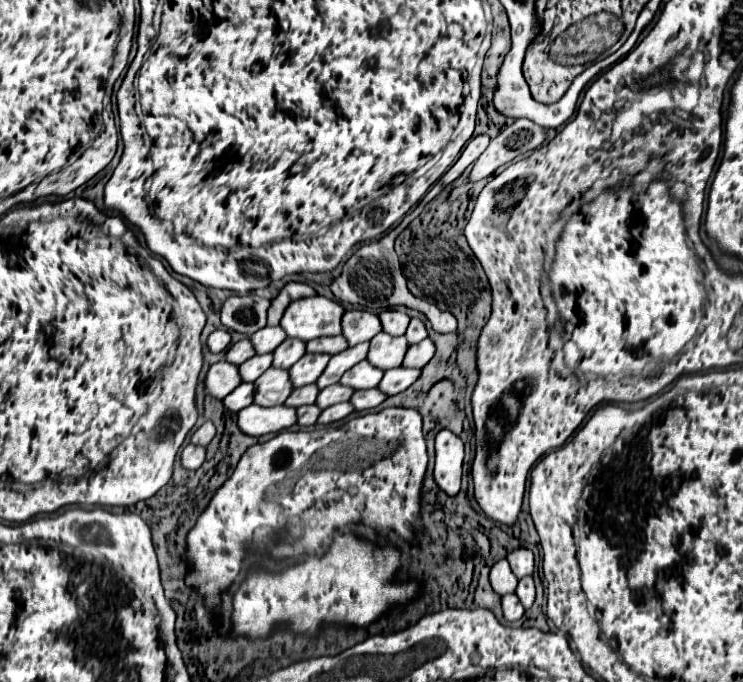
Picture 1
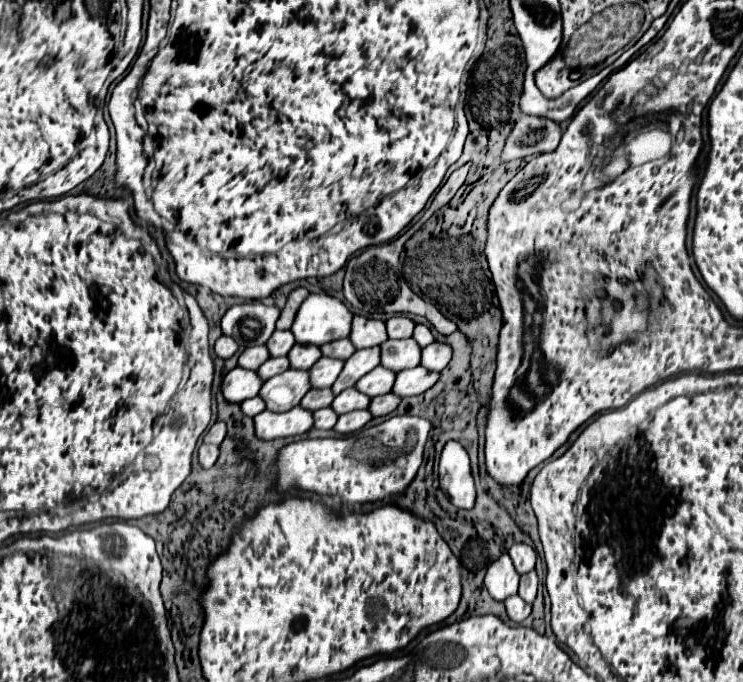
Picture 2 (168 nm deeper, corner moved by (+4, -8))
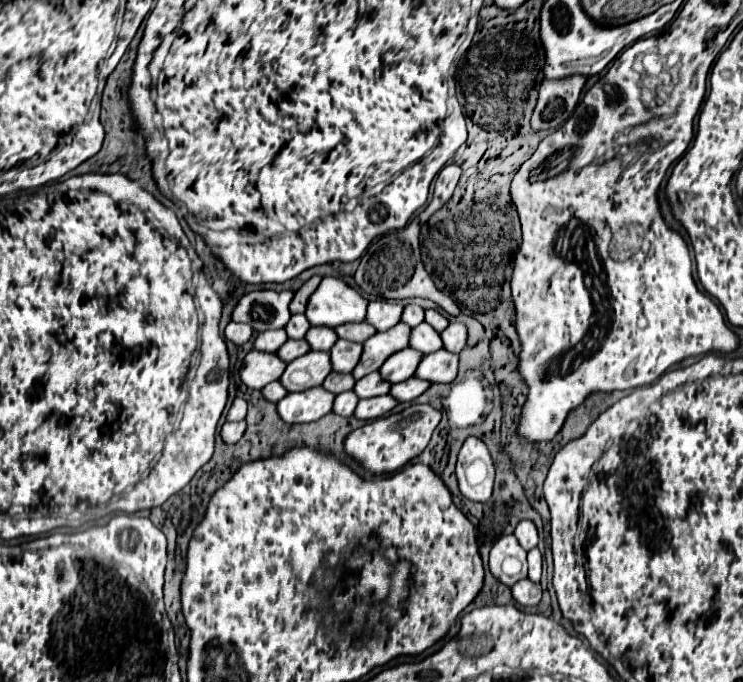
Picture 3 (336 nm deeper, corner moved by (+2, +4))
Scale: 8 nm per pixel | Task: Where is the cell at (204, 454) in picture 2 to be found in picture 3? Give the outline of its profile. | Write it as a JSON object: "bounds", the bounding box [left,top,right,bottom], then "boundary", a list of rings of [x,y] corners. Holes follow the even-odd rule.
{"bounds":[221,420,247,444],"boundary":[[[241,420],[241,422],[227,422],[227,424],[223,426],[223,430],[221,430],[221,436],[223,436],[223,440],[225,440],[227,444],[235,444],[235,442],[239,442],[241,436],[245,434],[245,428],[247,428],[245,420]]]}

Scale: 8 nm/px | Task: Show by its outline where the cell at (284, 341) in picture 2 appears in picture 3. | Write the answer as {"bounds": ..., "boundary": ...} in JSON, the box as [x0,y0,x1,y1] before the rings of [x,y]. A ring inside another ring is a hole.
{"bounds":[285,314,311,338],"boundary":[[[295,314],[295,316],[289,320],[289,324],[285,326],[289,338],[305,338],[305,332],[307,332],[309,328],[311,328],[311,324],[309,324],[309,320],[307,320],[305,314]]]}

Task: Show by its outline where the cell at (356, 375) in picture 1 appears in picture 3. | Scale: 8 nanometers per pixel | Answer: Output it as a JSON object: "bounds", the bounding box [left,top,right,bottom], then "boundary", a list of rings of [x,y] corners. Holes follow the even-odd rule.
{"bounds":[379,348,423,384],"boundary":[[[405,348],[405,350],[395,352],[393,356],[389,356],[379,372],[391,384],[409,380],[413,376],[413,372],[417,370],[417,364],[421,362],[421,356],[423,354],[415,352],[415,348]]]}

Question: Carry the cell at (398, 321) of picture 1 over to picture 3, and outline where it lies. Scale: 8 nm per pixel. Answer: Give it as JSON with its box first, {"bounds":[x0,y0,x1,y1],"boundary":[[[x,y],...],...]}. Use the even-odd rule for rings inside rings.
{"bounds":[401,304,425,328],"boundary":[[[407,304],[405,310],[403,310],[403,316],[401,316],[401,322],[409,324],[411,328],[415,328],[417,324],[421,324],[425,320],[425,310],[417,304]]]}

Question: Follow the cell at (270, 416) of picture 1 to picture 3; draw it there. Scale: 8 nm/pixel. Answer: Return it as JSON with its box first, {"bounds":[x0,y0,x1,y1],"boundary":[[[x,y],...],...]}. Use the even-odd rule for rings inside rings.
{"bounds":[277,386,335,424],"boundary":[[[317,386],[305,392],[287,394],[283,400],[277,402],[277,410],[287,424],[313,422],[333,410],[333,400],[335,400],[333,392],[329,394],[329,390]]]}

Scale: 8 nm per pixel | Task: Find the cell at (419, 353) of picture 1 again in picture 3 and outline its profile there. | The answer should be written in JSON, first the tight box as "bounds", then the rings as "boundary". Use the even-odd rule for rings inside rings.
{"bounds":[441,322,467,354],"boundary":[[[451,322],[441,332],[441,338],[443,338],[445,350],[449,350],[453,354],[459,354],[465,348],[465,344],[467,344],[467,326],[461,324],[461,322]]]}

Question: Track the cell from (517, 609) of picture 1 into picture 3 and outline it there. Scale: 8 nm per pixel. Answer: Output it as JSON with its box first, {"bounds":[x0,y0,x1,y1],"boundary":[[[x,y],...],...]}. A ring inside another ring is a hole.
{"bounds":[513,578,541,606],"boundary":[[[527,578],[517,582],[513,588],[513,598],[521,604],[521,606],[537,606],[539,600],[541,600],[541,586],[539,584],[533,584],[529,582]]]}

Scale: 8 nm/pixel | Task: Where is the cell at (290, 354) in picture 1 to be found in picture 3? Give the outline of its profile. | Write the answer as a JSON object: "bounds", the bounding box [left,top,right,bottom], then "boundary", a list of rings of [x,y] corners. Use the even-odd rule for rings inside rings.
{"bounds":[305,326,339,352],"boundary":[[[313,326],[305,340],[311,344],[311,350],[323,350],[323,352],[329,352],[333,348],[333,344],[339,340],[337,332],[333,328],[317,328]]]}

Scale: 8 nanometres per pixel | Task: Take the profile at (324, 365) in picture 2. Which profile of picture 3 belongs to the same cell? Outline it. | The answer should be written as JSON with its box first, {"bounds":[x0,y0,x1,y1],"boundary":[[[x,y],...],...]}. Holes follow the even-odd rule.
{"bounds":[331,340,363,372],"boundary":[[[337,340],[337,344],[331,348],[331,364],[337,372],[353,372],[363,352],[363,344],[349,342],[349,340]]]}

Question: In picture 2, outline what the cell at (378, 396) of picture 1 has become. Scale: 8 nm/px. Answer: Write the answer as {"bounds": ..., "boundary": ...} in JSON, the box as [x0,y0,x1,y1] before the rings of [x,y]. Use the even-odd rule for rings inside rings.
{"bounds":[367,394,401,416],"boundary":[[[395,394],[375,396],[375,398],[371,400],[371,404],[369,404],[367,410],[369,410],[373,416],[387,416],[387,414],[391,414],[391,412],[397,408],[399,402],[401,402],[401,398],[395,396]]]}

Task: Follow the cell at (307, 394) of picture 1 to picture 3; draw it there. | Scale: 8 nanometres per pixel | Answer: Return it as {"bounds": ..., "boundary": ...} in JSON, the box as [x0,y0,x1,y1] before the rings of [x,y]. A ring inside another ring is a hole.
{"bounds":[323,372,355,394],"boundary":[[[331,372],[331,376],[325,378],[323,386],[333,392],[333,394],[341,394],[341,392],[347,392],[347,390],[353,390],[355,386],[355,378],[353,374],[341,374],[341,372]]]}

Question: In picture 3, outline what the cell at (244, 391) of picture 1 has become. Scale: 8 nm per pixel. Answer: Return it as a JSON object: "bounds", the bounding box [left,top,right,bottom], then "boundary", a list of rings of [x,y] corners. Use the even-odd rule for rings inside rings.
{"bounds":[261,380,287,402],"boundary":[[[277,380],[277,382],[267,384],[261,392],[263,392],[263,396],[265,396],[267,400],[271,400],[271,402],[277,402],[277,400],[281,400],[281,398],[285,398],[285,396],[287,396],[287,388],[285,388],[285,386],[281,386],[281,382],[279,382],[279,380]]]}

